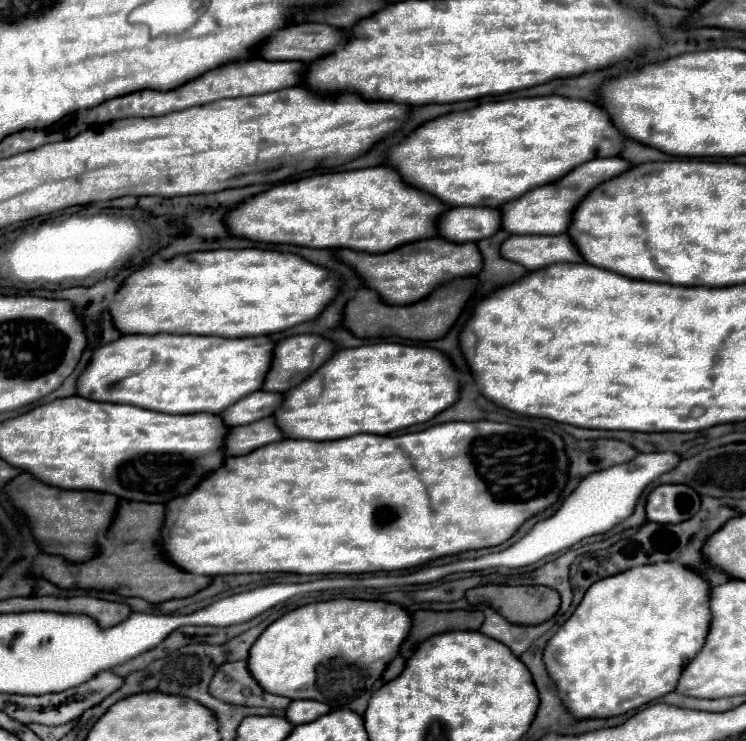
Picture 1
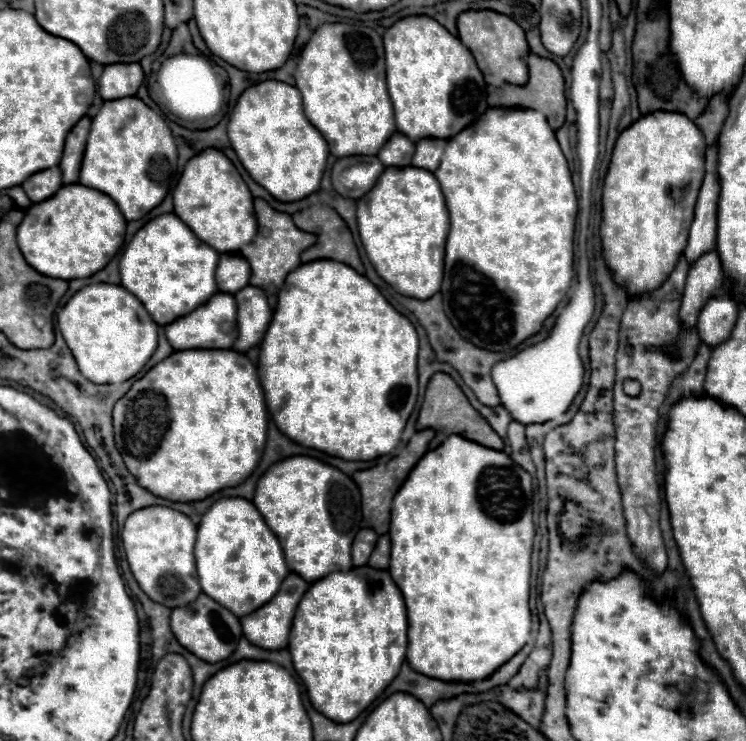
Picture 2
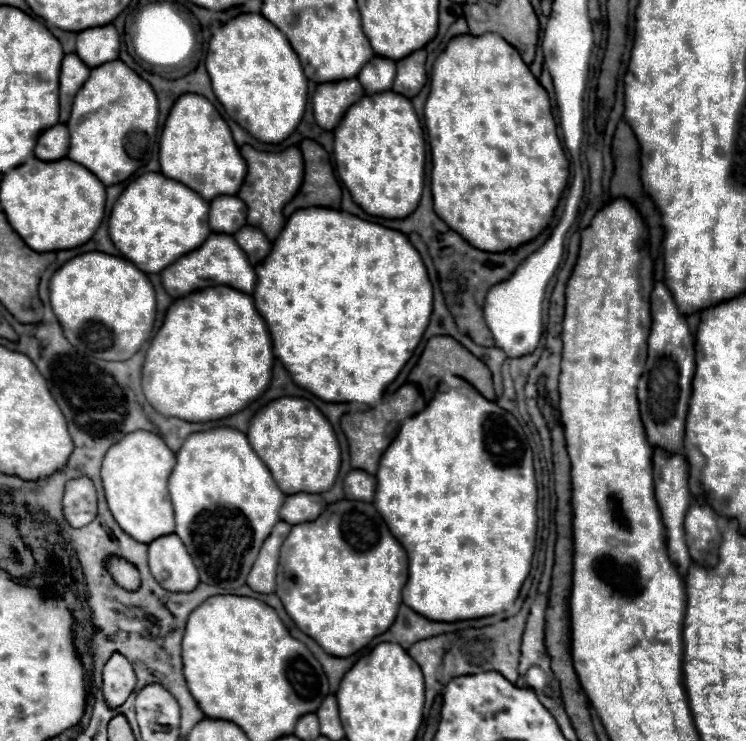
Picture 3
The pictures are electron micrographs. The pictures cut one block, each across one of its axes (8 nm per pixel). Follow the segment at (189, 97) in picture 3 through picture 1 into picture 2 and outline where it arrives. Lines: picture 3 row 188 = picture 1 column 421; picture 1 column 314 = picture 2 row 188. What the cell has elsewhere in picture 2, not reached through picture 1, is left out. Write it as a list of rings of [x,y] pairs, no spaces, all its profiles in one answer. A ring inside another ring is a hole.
[[[208,148],[190,158],[174,188],[174,214],[216,252],[238,252],[256,236],[256,216],[252,194],[234,168],[218,150]]]

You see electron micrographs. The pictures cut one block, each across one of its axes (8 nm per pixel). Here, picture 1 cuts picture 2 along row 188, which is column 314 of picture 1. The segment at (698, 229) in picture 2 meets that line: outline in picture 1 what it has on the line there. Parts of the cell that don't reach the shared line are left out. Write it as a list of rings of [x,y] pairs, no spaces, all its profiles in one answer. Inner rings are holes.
[[[292,700],[288,710],[286,710],[286,718],[292,724],[304,724],[304,722],[312,722],[324,714],[330,712],[330,706],[324,702],[316,702],[316,700]]]

